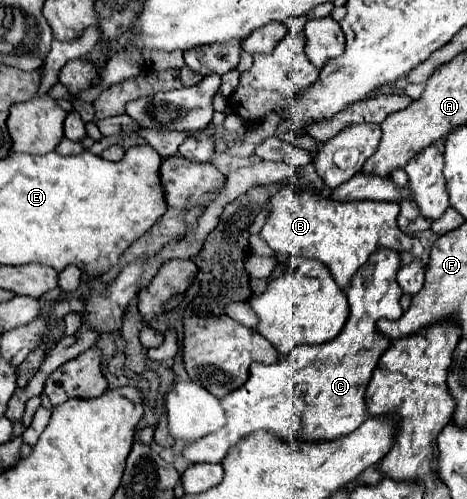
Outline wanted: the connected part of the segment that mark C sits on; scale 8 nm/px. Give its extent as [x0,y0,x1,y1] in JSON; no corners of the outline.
[183,247,403,463]

